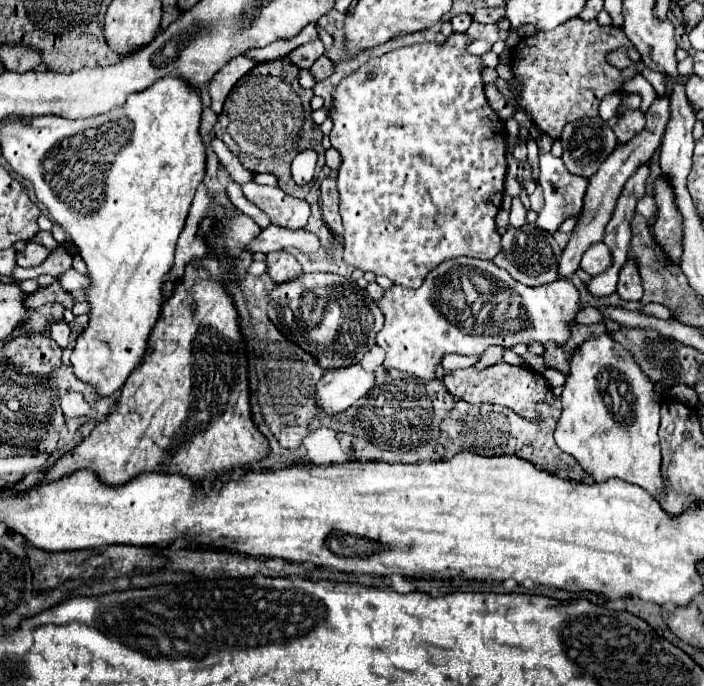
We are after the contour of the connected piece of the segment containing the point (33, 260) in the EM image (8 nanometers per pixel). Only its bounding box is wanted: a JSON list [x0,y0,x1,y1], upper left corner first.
[17,242,49,268]

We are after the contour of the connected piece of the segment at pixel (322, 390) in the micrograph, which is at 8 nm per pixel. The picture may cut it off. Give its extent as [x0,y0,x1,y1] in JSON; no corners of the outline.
[315,364,375,416]

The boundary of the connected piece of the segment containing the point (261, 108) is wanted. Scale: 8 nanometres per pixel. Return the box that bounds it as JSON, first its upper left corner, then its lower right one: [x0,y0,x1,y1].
[215,56,325,198]

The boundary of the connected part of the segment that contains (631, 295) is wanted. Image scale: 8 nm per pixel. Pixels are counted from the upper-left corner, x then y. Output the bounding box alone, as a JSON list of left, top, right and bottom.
[617,262,643,302]

